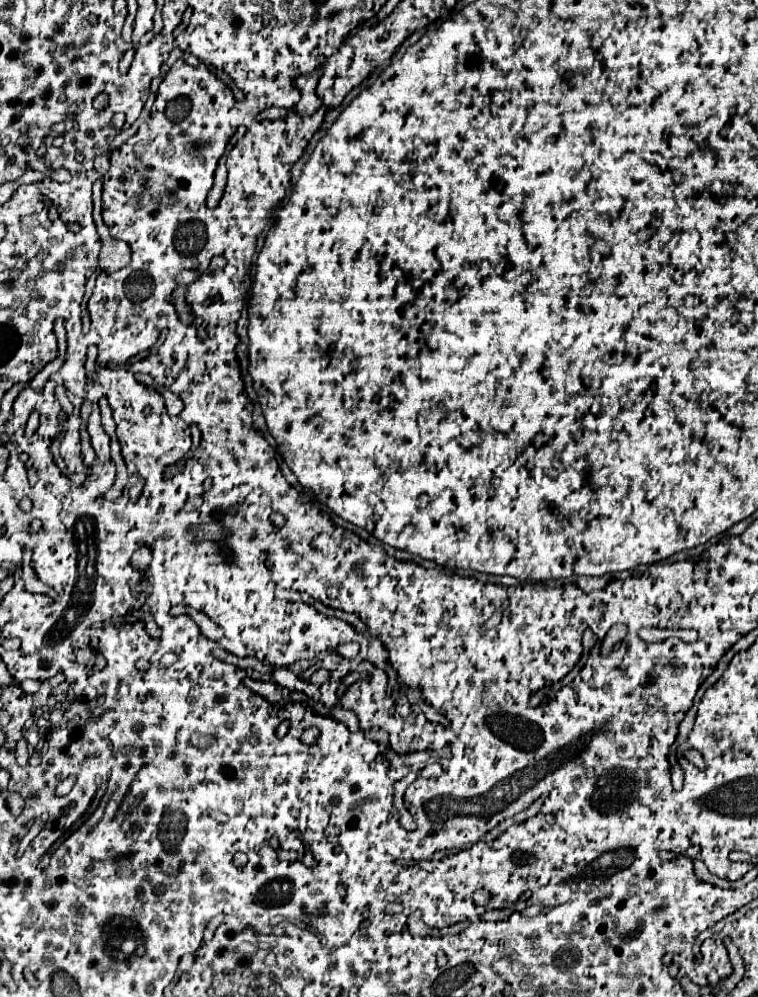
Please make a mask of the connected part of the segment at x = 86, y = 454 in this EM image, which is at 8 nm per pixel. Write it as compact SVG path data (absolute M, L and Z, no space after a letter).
M82 423L80 430L81 437L81 451L85 464L93 464L95 462L95 452L92 448L89 440L89 434L87 432L87 425Z

